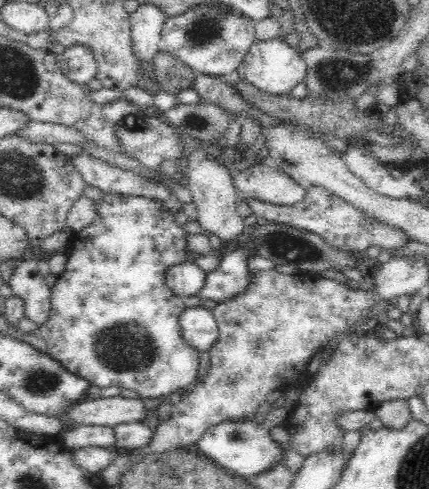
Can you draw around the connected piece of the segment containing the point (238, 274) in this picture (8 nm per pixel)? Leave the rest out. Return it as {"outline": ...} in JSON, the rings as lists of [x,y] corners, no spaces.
{"outline":[[[235,250],[225,253],[213,271],[206,273],[203,287],[197,291],[199,299],[220,302],[233,297],[248,284],[254,272],[247,272],[246,260],[254,254],[252,250]]]}

